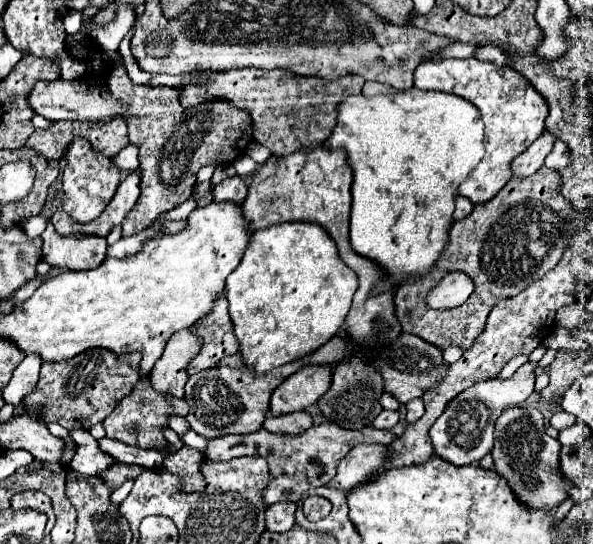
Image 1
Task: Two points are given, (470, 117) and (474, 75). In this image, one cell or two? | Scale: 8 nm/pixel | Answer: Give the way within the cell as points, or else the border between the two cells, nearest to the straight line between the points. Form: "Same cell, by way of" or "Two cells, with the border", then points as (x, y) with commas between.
Two cells, with the border (418, 89), (419, 91), (438, 91), (457, 95), (457, 97), (466, 99), (479, 109), (481, 121), (484, 123), (486, 155), (471, 172)

